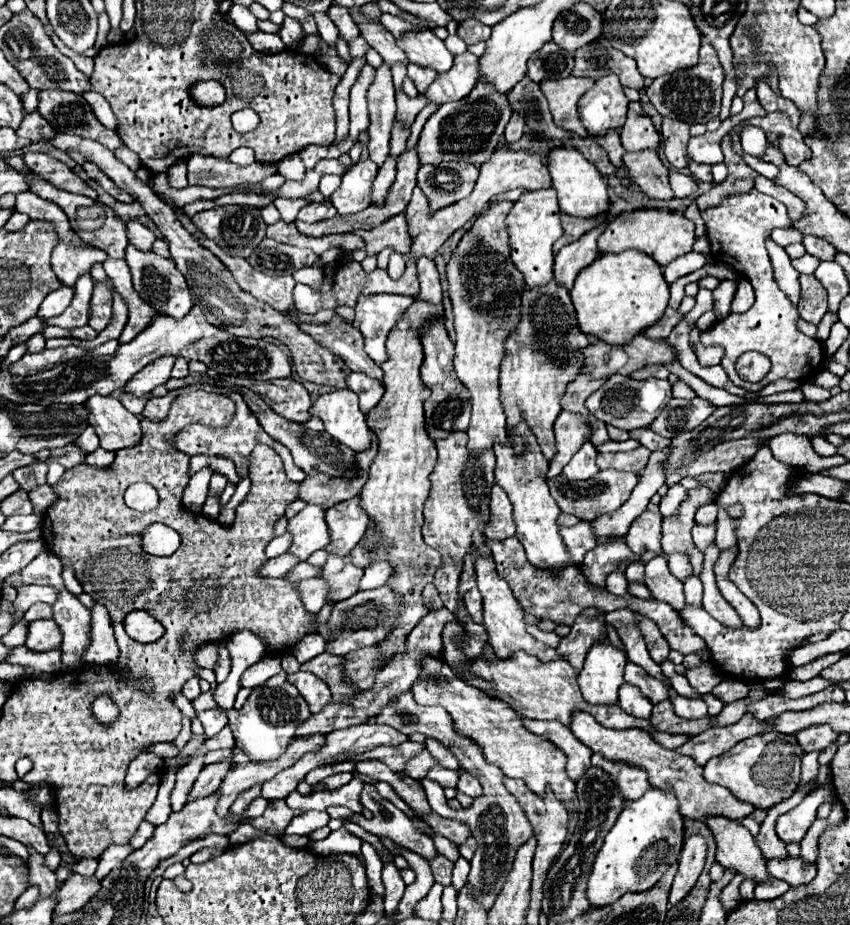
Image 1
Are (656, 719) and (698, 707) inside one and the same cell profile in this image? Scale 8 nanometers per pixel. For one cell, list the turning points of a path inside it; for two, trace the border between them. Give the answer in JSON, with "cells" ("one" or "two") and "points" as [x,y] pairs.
{"cells":"two","points":[[669,699],[672,702],[673,710],[683,718],[699,719],[703,718],[703,716],[708,715]]}

